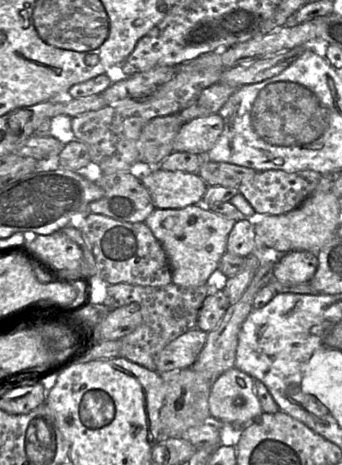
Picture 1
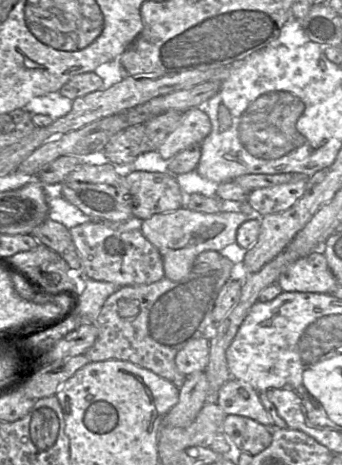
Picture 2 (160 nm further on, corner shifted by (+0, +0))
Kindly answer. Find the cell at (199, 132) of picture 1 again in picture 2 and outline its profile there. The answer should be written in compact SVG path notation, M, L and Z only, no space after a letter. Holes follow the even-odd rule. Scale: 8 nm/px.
M199 107L191 108L183 113L179 126L171 132L158 147L158 152L165 160L193 144L201 144L212 129L209 116Z

